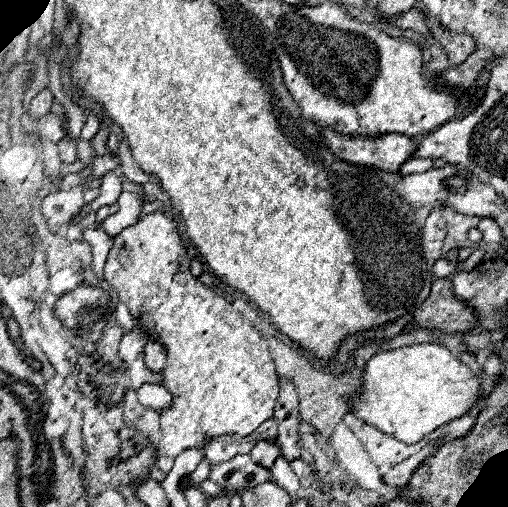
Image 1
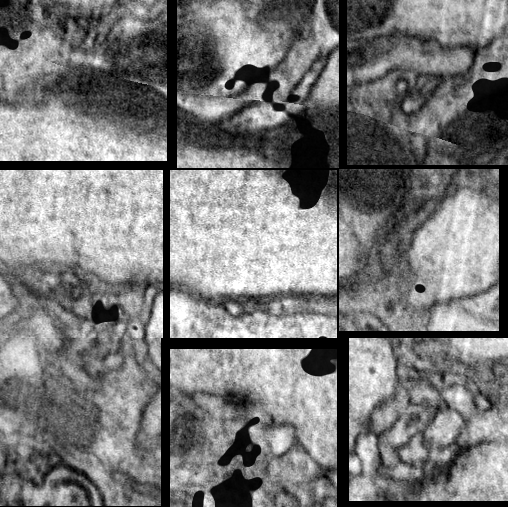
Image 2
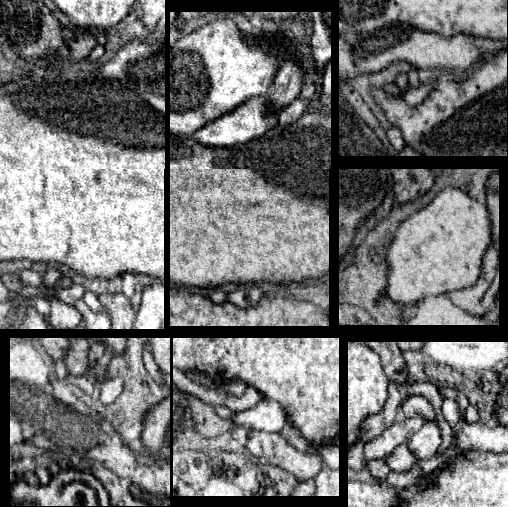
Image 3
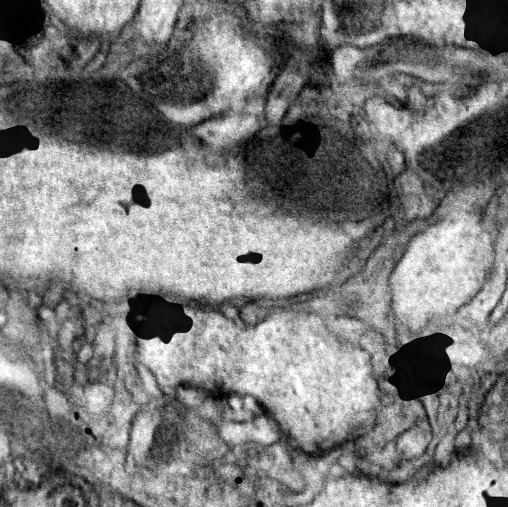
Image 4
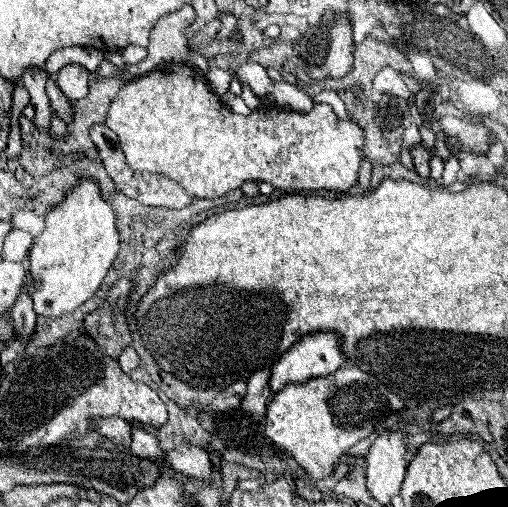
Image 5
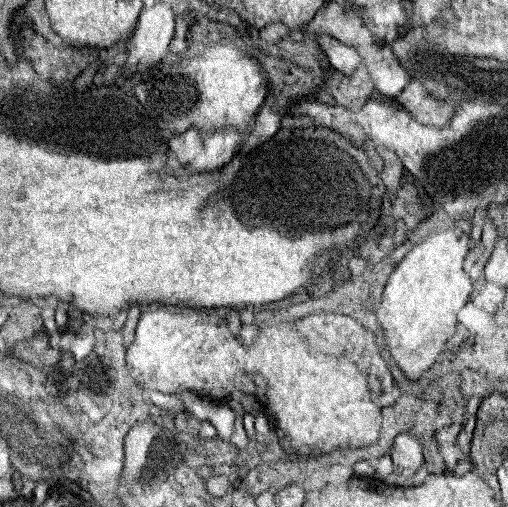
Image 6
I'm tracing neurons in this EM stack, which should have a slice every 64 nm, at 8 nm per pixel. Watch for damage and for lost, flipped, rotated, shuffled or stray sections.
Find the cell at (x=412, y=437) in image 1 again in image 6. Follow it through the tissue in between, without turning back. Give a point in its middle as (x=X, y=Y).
(x=418, y=311)

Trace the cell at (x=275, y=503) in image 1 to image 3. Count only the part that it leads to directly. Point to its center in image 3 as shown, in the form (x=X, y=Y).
(x=428, y=439)

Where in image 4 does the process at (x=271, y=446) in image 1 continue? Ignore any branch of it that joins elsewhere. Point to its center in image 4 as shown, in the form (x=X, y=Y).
(x=414, y=411)

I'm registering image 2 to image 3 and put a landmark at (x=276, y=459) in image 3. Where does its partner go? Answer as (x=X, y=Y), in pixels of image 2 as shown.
(x=283, y=483)

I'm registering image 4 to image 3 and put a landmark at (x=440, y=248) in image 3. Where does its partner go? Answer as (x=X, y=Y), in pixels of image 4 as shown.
(x=450, y=262)

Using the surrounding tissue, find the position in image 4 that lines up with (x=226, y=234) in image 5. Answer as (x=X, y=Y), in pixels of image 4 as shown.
(x=279, y=277)

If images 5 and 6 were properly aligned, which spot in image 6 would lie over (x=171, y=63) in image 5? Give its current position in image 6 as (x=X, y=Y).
(x=308, y=454)

